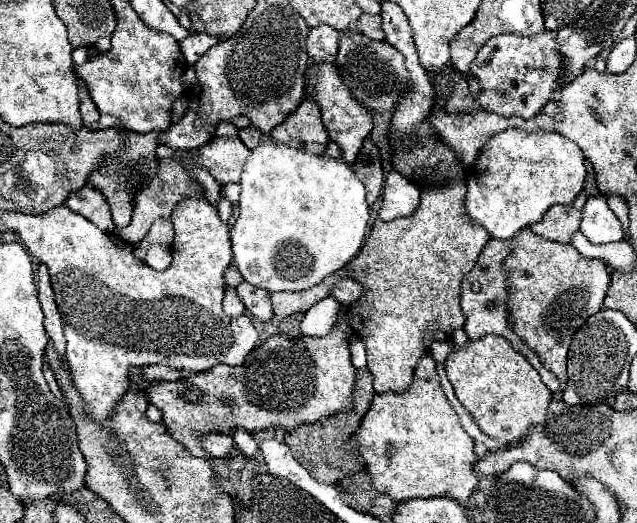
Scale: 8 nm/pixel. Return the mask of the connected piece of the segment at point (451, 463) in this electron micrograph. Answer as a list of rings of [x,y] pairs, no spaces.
[[[423,355],[415,367],[415,379],[409,385],[407,391],[401,393],[383,393],[375,395],[371,401],[369,411],[365,413],[357,433],[353,433],[355,451],[361,457],[361,463],[371,473],[371,485],[375,491],[391,497],[395,503],[401,503],[405,499],[413,497],[453,497],[461,505],[469,507],[471,495],[475,495],[475,489],[479,487],[479,477],[473,471],[473,465],[477,461],[473,439],[465,433],[465,429],[459,425],[457,413],[453,413],[451,405],[443,393],[443,387],[439,385],[439,377],[435,371],[435,361],[431,355]]]

